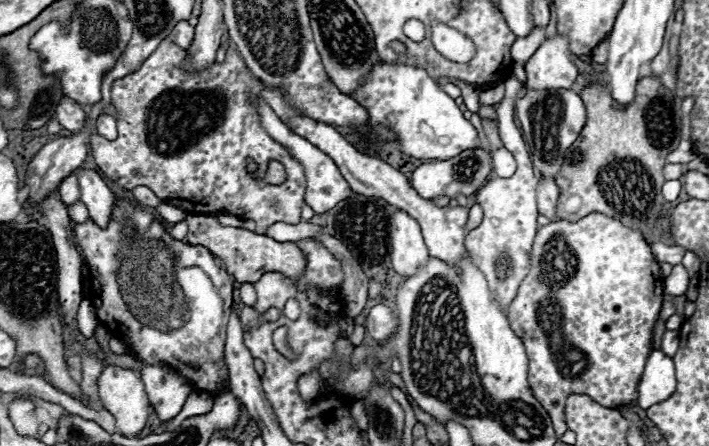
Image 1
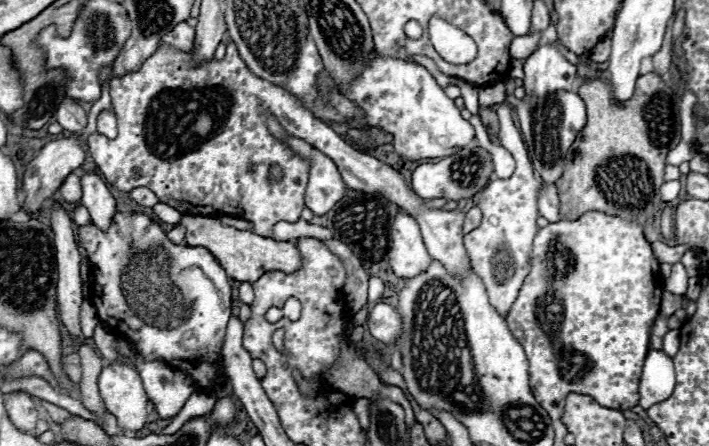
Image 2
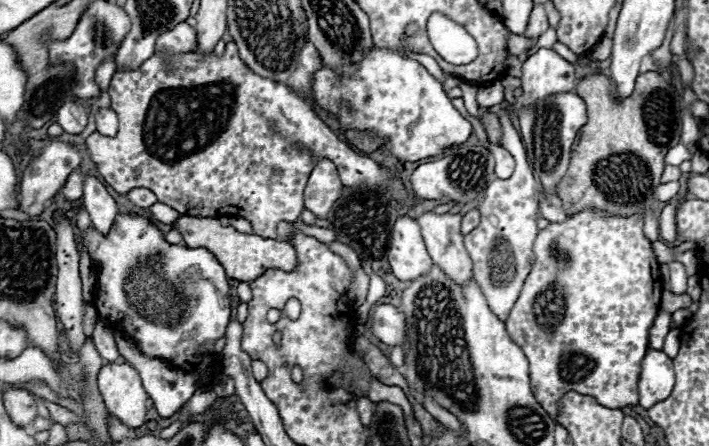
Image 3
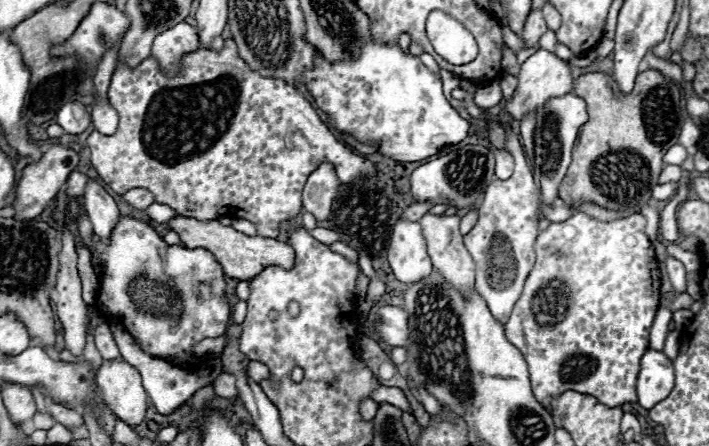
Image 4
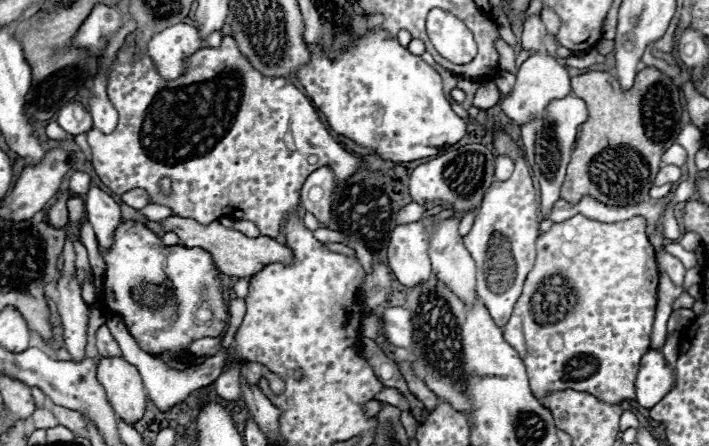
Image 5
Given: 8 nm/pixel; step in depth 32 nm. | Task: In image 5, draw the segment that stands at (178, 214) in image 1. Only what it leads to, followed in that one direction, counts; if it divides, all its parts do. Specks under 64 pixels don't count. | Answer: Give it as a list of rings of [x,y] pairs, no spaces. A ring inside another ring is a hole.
[[[148,204],[148,206],[146,206],[146,208],[142,208],[140,212],[142,212],[146,218],[154,220],[154,222],[162,222],[162,220],[166,220],[166,218],[174,216],[174,214],[172,214],[172,210],[170,210],[168,206],[160,206],[160,204]]]

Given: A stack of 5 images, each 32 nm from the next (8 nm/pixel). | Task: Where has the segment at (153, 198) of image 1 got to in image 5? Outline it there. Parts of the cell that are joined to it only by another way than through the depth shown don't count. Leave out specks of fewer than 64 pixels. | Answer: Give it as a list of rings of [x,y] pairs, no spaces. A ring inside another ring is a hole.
[[[134,188],[134,190],[124,192],[124,194],[122,194],[122,200],[124,200],[128,206],[138,208],[138,210],[150,204],[150,196],[148,196],[148,192],[144,192],[142,188]]]

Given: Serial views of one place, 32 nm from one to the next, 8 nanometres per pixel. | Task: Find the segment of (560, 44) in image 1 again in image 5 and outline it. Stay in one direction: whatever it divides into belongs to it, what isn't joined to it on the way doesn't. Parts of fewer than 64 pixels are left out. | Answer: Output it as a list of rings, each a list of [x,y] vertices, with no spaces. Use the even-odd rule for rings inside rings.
[[[540,52],[540,54],[534,54],[530,56],[518,70],[516,74],[516,86],[514,90],[508,94],[508,96],[502,96],[500,104],[502,104],[502,110],[504,114],[516,122],[518,126],[522,126],[524,122],[540,116],[544,112],[544,106],[548,106],[548,102],[556,100],[556,98],[564,98],[572,92],[572,86],[570,86],[570,74],[568,74],[568,66],[560,64],[554,56],[546,54],[546,52]]]

